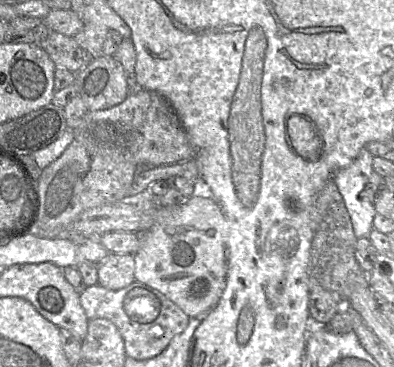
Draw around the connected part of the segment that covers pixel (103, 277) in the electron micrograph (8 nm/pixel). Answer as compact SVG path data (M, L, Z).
M133 254L109 255L97 263L98 285L109 290L120 290L135 282Z

